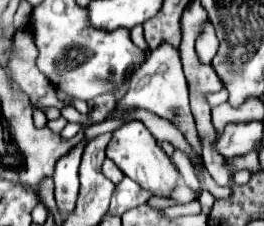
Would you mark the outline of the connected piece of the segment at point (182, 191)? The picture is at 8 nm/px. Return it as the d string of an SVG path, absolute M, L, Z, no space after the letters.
M179 185L177 189L173 189L171 197L173 197L175 201L181 201L181 203L189 203L191 199L197 199L197 197L199 197L199 193L195 195L195 193L193 193L189 187L185 187L185 185Z

